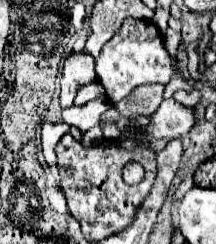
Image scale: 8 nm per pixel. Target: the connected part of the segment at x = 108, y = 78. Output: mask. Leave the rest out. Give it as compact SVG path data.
M125 18L121 30L103 46L101 54L95 58L97 80L105 86L107 98L117 104L133 88L141 84L167 84L171 78L171 56L163 46L163 36L149 20Z

